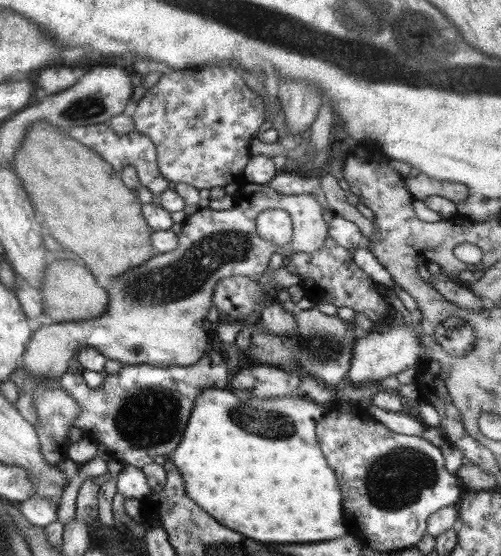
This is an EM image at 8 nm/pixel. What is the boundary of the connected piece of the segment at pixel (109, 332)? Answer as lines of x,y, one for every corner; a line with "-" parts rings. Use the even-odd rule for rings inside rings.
243,181
237,183
233,196
233,207
229,210
211,210
209,207
187,211
177,242
173,250
151,255
145,262
118,274
115,280
108,280
107,304
104,311
95,318
82,321
51,323
31,333
19,367
39,378
57,378
72,366
77,351
85,347
94,348
106,360
117,360
122,365
147,364
149,366
191,366
203,352
207,351
207,333
201,327
206,312
212,306
211,293
214,284
222,278
245,276
257,280
267,270
271,254
280,254
286,259
296,252
315,252
323,246
328,236
328,227
322,218
322,209
311,195
282,195
269,188
-
263,210
283,210
289,214
292,223
292,239
285,246
273,246
257,236
255,218

